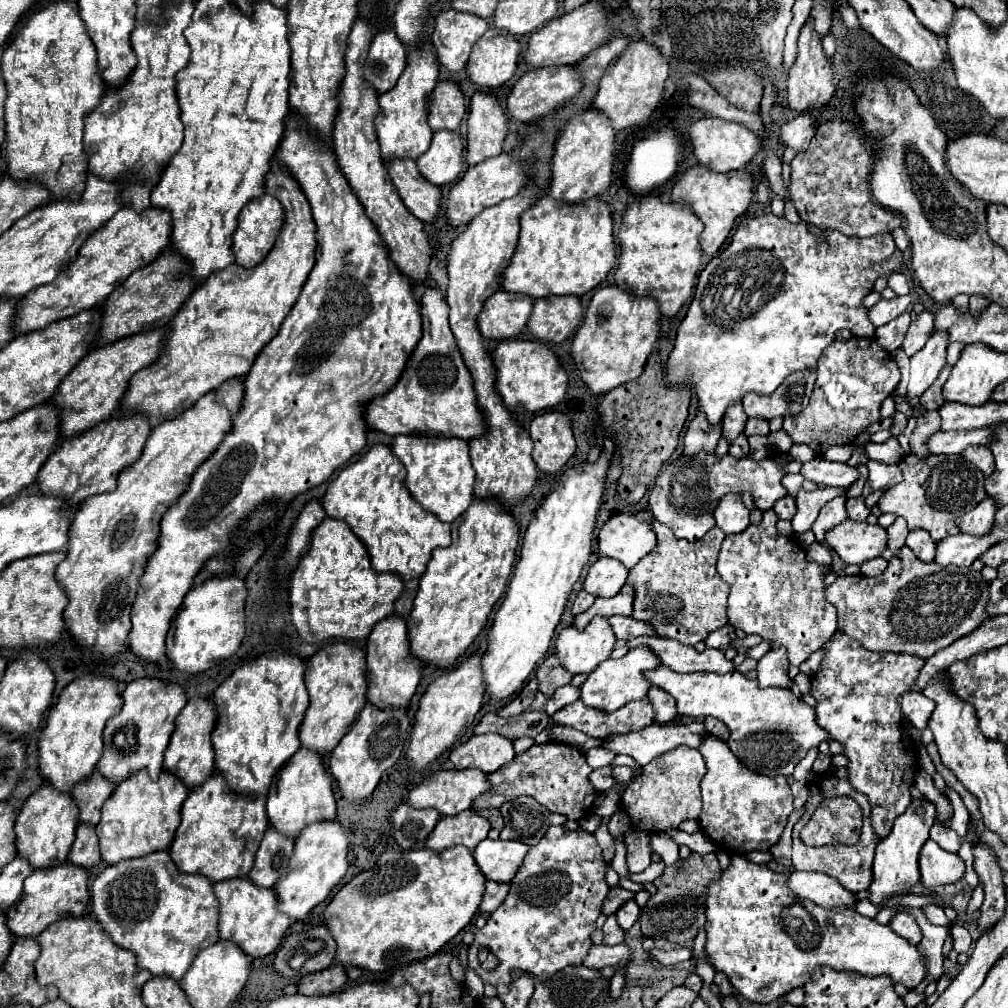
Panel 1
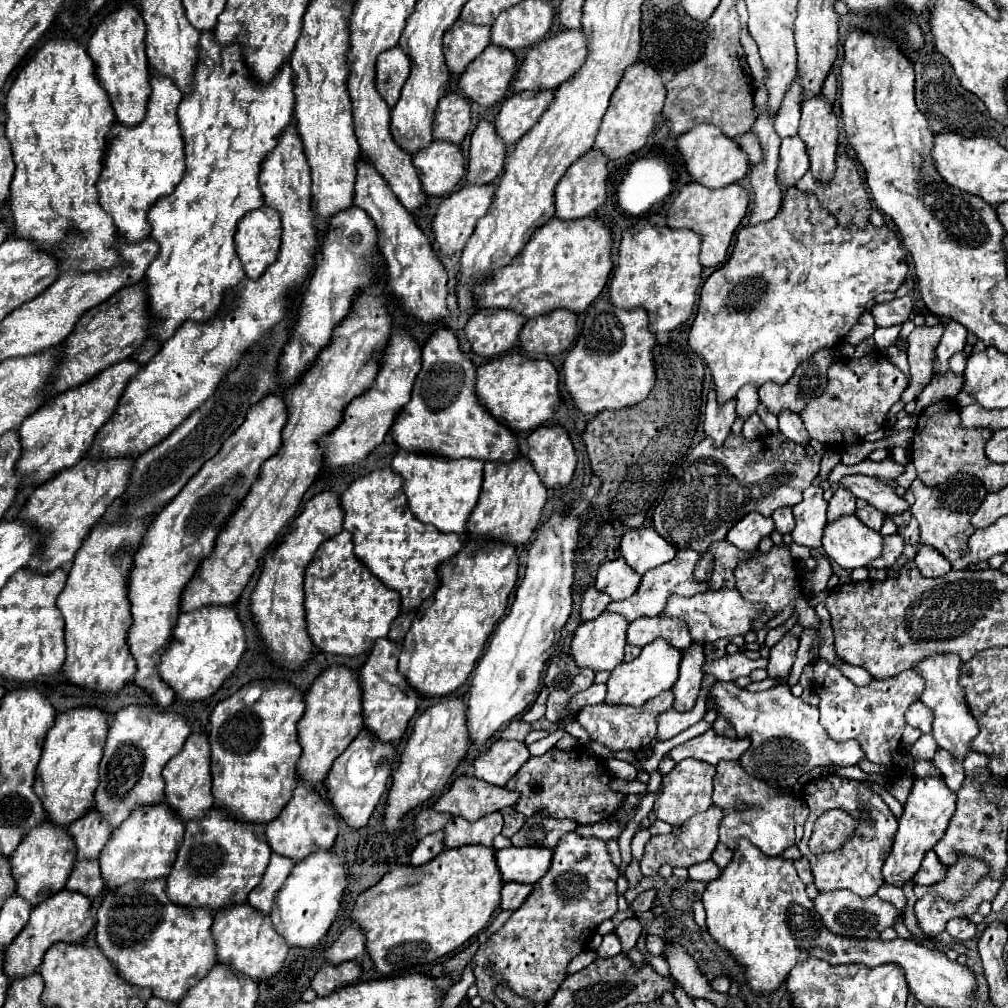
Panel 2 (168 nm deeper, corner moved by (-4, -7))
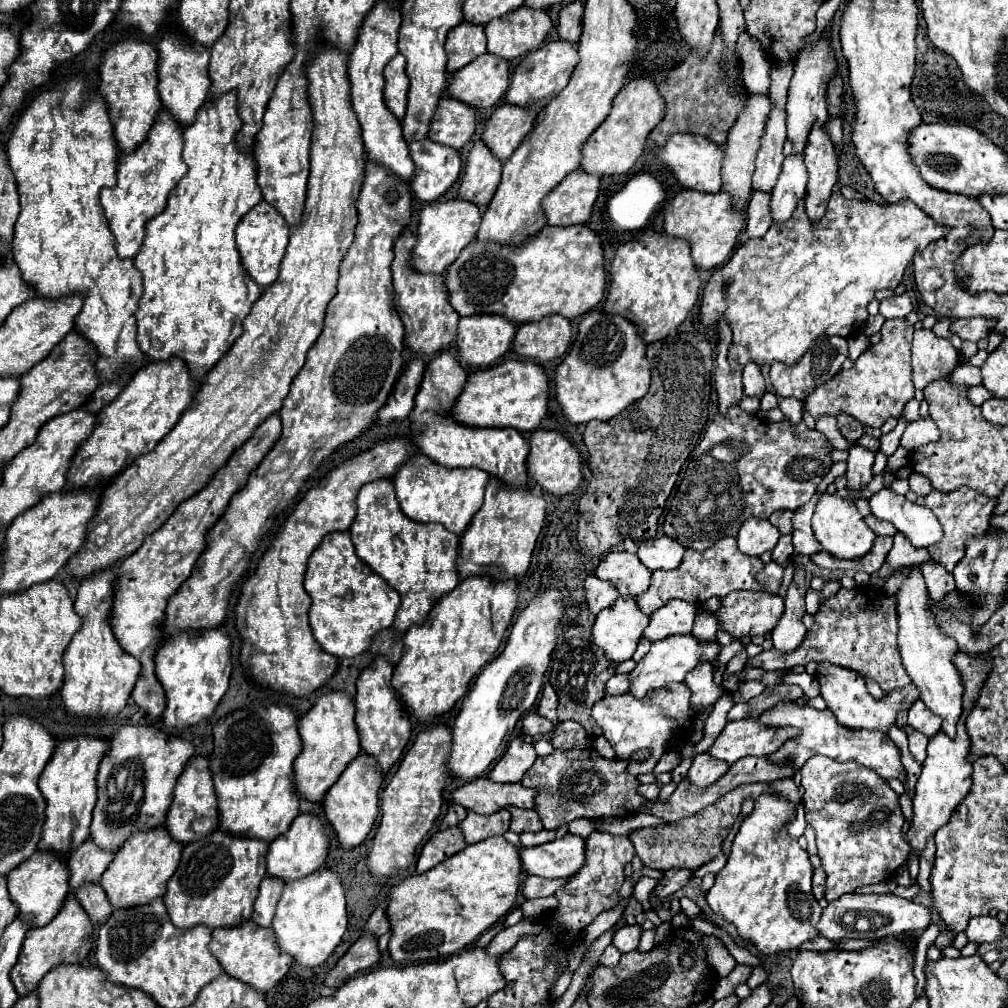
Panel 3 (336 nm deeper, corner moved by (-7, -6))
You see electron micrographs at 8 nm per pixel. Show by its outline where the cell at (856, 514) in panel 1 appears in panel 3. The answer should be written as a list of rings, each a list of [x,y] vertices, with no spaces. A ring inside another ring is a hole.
[[[867,515],[867,517],[865,517],[865,523],[867,523],[877,535],[895,535],[895,533],[897,533],[895,525],[891,525],[889,521],[877,519],[875,515]]]

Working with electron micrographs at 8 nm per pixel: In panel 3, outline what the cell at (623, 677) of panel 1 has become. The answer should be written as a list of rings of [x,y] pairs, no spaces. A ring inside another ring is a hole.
[[[671,635],[665,637],[661,641],[655,641],[651,645],[651,651],[637,663],[637,667],[629,673],[629,693],[635,695],[637,699],[645,697],[649,693],[649,689],[661,689],[667,683],[673,681],[683,681],[685,675],[699,663],[699,661],[711,661],[715,659],[715,655],[719,653],[719,645],[711,643],[711,645],[699,645],[699,641],[693,635]]]

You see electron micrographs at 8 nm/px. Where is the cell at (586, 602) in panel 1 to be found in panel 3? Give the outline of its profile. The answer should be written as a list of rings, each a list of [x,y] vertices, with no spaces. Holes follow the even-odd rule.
[[[589,575],[585,579],[585,599],[587,599],[589,611],[593,615],[597,615],[605,607],[611,607],[617,597],[619,597],[619,593],[617,593],[617,589],[611,583],[601,581],[595,575]]]

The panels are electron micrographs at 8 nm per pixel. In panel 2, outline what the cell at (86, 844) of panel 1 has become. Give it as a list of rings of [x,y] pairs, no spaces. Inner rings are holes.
[[[82,860],[74,864],[74,870],[70,874],[70,880],[66,884],[66,890],[80,892],[88,896],[90,900],[98,898],[104,892],[104,880],[100,874],[100,864],[98,860]]]

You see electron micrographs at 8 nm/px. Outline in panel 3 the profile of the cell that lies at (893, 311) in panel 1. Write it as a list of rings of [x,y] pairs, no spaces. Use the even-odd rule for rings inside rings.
[[[907,293],[903,295],[895,295],[891,299],[883,299],[881,301],[881,309],[879,313],[885,317],[885,319],[895,319],[895,317],[905,317],[913,311],[913,305],[911,305],[911,299]]]

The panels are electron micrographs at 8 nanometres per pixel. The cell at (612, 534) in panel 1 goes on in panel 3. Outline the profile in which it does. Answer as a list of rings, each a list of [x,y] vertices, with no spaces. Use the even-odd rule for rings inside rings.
[[[667,535],[639,541],[637,547],[639,547],[637,557],[641,559],[641,563],[649,571],[675,569],[679,565],[679,561],[683,559],[683,553],[685,553],[685,547]]]

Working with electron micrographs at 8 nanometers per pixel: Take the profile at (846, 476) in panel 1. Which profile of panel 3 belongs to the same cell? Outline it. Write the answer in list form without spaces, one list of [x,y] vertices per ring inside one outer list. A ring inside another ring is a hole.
[[[885,487],[869,497],[871,513],[879,519],[893,523],[903,535],[907,535],[913,547],[929,547],[939,541],[941,529],[937,517],[925,505],[907,501],[903,495],[897,495],[891,487]]]

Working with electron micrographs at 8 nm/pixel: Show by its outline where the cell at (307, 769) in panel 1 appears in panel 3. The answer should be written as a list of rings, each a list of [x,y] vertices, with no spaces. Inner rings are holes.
[[[311,813],[297,815],[293,819],[291,827],[285,833],[281,833],[275,841],[271,841],[269,853],[267,853],[267,873],[281,877],[285,881],[299,879],[299,877],[313,873],[315,869],[319,869],[325,863],[327,851],[329,851],[329,841],[331,839],[327,835],[327,829],[315,815],[311,815]]]

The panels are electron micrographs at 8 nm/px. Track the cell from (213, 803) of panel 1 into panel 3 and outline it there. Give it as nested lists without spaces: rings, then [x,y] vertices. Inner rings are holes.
[[[213,831],[205,839],[187,843],[183,847],[181,863],[167,883],[165,905],[175,927],[189,929],[197,923],[215,927],[233,927],[247,921],[253,913],[253,901],[259,883],[267,875],[265,855],[269,843],[261,839],[243,839],[239,835]]]

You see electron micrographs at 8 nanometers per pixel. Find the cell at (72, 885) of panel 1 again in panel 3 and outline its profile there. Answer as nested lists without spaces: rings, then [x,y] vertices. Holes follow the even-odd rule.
[[[69,895],[63,903],[63,907],[59,909],[59,913],[51,919],[51,923],[47,923],[45,927],[37,927],[31,929],[23,941],[19,959],[15,963],[15,967],[11,969],[9,977],[17,989],[19,995],[27,995],[31,991],[35,991],[39,987],[41,977],[51,971],[51,967],[55,967],[57,963],[79,963],[83,961],[93,945],[93,923],[87,917],[85,909],[79,907],[79,901]]]

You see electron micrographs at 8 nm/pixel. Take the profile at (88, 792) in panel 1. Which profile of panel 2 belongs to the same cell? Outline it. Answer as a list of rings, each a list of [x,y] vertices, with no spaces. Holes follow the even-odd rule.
[[[90,810],[84,818],[70,824],[68,834],[76,844],[76,860],[98,860],[112,830],[96,810]]]

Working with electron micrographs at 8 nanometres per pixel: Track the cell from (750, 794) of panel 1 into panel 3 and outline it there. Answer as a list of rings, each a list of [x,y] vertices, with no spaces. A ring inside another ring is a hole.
[[[799,805],[797,815],[785,825],[785,829],[787,829],[787,833],[789,833],[793,839],[799,839],[799,837],[803,835],[803,831],[805,831],[805,825],[807,825],[807,821],[805,815],[803,815],[803,809],[801,809],[801,805]]]

